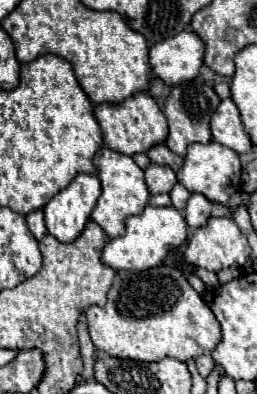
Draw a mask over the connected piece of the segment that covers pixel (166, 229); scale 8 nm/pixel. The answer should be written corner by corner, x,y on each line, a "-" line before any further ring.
147,206
141,214
127,218
125,226
127,226
125,234
109,240
107,246
103,248
103,256
101,256
101,260
115,270
153,268
169,254
169,250
181,246
187,240
187,222
185,222
183,214
179,210
175,210
173,206
167,206
167,208

